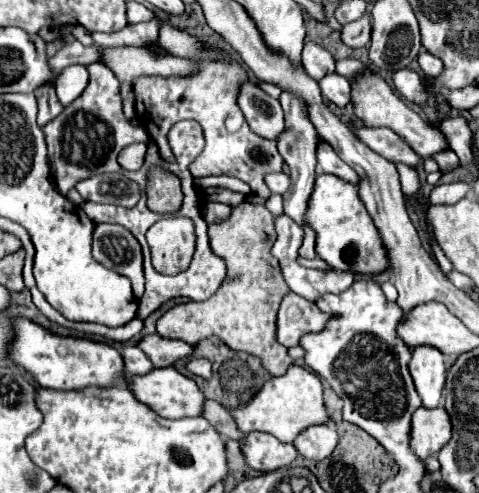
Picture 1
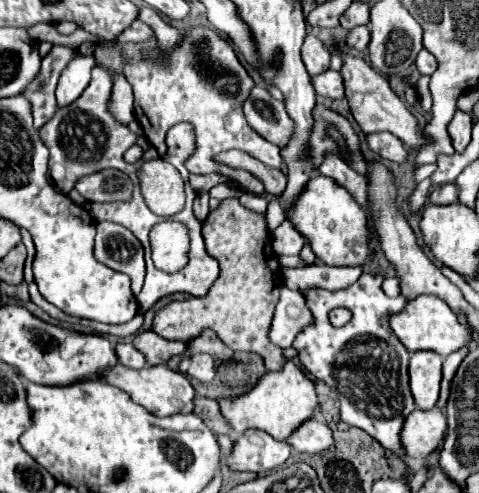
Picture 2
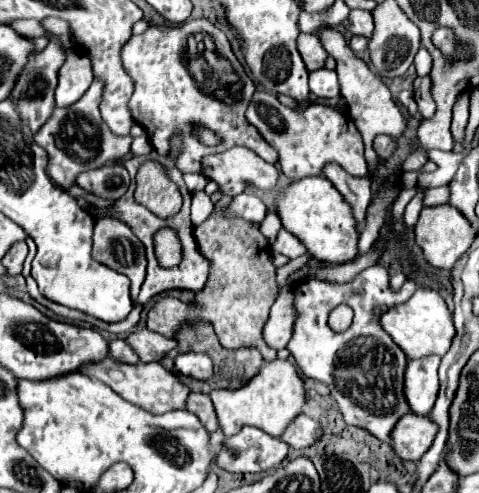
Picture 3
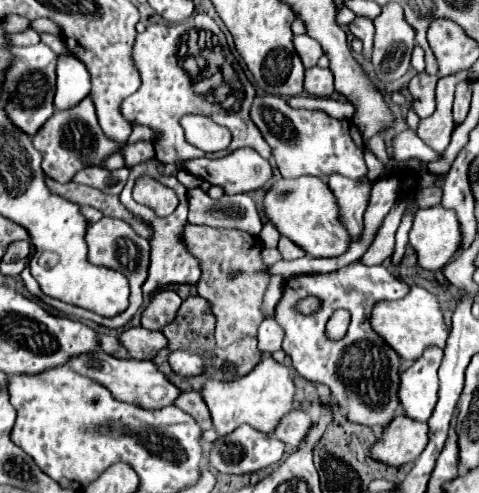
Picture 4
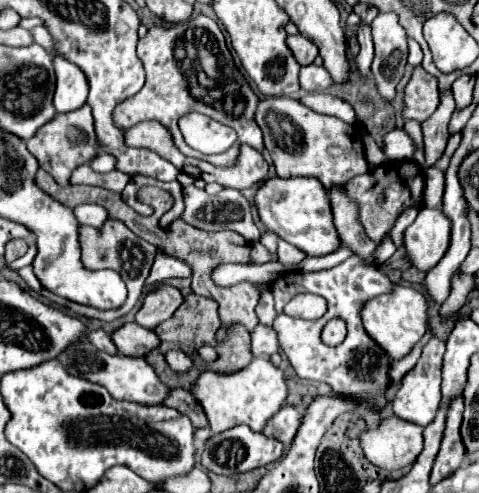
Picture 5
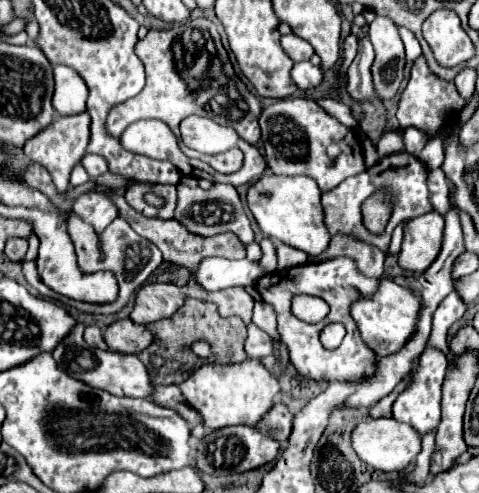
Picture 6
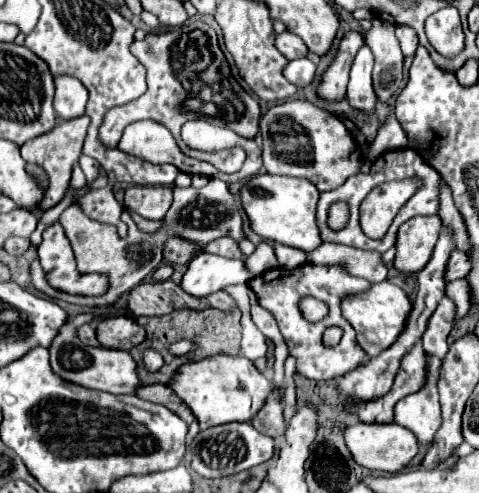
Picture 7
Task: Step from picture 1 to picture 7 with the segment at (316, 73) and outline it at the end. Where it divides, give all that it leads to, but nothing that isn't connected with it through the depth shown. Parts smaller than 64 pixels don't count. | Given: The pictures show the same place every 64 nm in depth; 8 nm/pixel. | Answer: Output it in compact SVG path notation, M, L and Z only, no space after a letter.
M282 32L276 36L276 48L280 54L284 54L288 60L294 60L294 58L300 58L300 56L306 56L306 44L292 32Z

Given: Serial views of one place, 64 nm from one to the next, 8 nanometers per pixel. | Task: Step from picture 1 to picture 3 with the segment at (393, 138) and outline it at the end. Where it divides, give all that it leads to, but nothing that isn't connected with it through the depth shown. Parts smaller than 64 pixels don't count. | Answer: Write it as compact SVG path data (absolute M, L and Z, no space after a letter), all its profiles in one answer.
M376 136L376 138L374 138L374 150L376 150L376 154L378 154L382 160L386 160L386 158L394 152L394 142L392 142L392 138L390 138L390 136Z

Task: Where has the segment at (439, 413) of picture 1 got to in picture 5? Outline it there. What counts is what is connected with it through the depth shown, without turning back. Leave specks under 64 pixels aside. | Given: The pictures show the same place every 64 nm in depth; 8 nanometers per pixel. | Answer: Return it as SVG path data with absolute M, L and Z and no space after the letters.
M390 414L380 420L378 428L360 434L360 448L374 466L402 470L422 452L422 428Z

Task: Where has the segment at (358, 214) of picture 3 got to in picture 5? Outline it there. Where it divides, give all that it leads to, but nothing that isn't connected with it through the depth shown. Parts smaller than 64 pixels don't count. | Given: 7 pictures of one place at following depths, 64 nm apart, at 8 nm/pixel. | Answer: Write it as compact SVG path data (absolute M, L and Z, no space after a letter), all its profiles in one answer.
M336 186L330 190L332 198L332 212L334 212L334 224L340 238L340 248L350 248L352 254L360 256L368 266L378 266L374 252L376 244L364 234L364 228L358 222L358 210L352 200L344 194L342 186Z

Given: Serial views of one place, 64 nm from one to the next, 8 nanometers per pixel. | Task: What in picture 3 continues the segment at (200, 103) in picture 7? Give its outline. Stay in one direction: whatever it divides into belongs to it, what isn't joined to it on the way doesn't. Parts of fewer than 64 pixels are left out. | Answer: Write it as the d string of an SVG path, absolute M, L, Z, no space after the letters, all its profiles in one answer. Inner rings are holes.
M196 18L180 26L150 26L144 34L128 40L122 60L136 84L128 110L132 120L150 136L154 150L160 156L168 156L172 150L172 136L182 134L180 154L174 160L178 170L200 172L200 160L206 154L218 154L234 146L246 146L266 162L278 160L276 150L272 150L272 146L244 116L252 94L256 92L254 82L234 56L226 34L210 20ZM190 122L200 122L212 128L222 136L222 146L202 146L192 138Z

